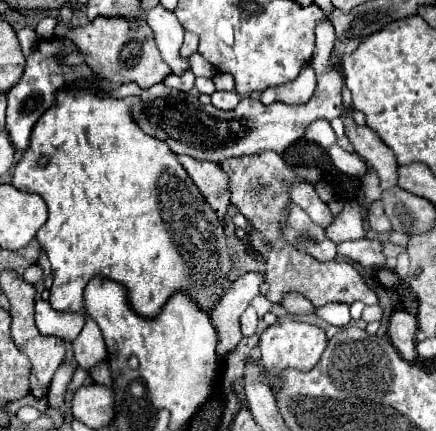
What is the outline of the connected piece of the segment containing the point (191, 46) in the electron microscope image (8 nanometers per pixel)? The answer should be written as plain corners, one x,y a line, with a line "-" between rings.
186,30
184,44
182,44
182,50
180,52
182,52
182,56
192,56
196,50
198,50
198,36

